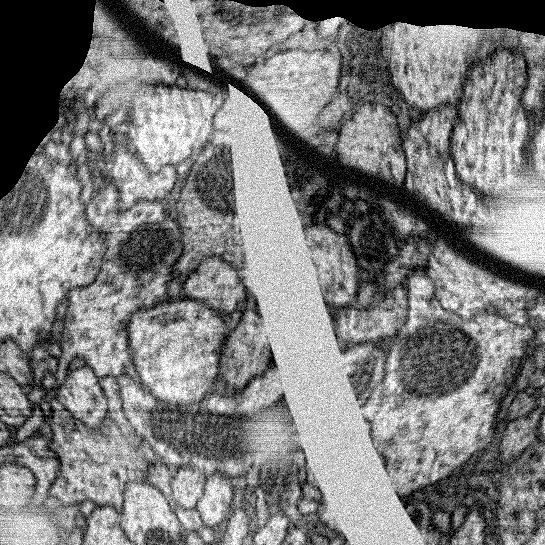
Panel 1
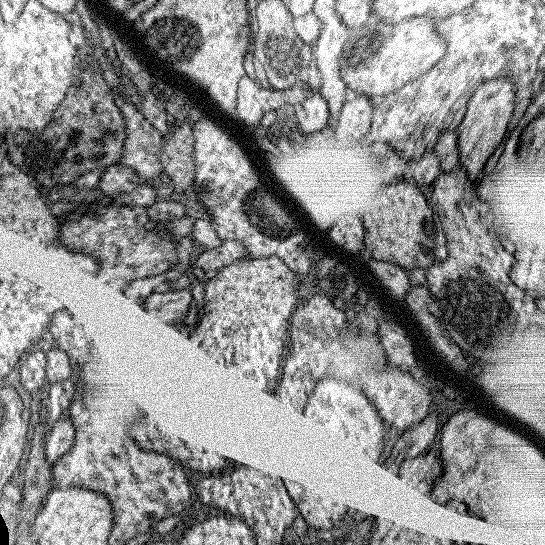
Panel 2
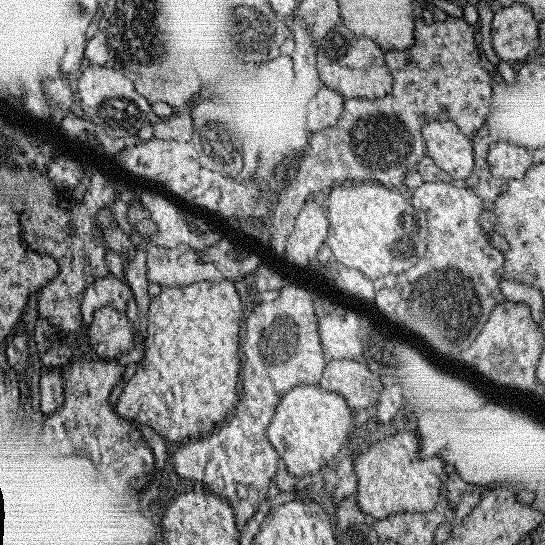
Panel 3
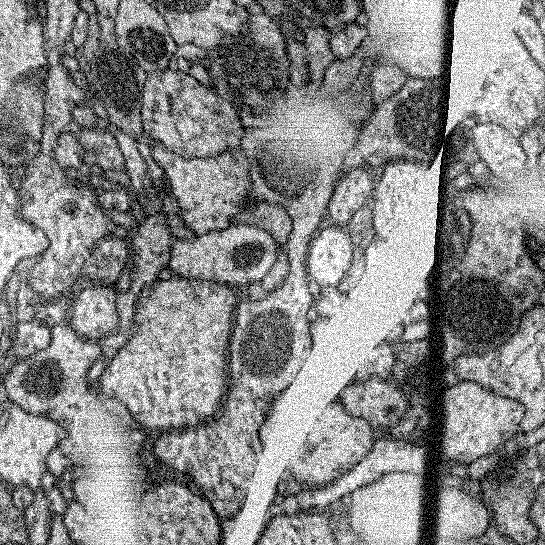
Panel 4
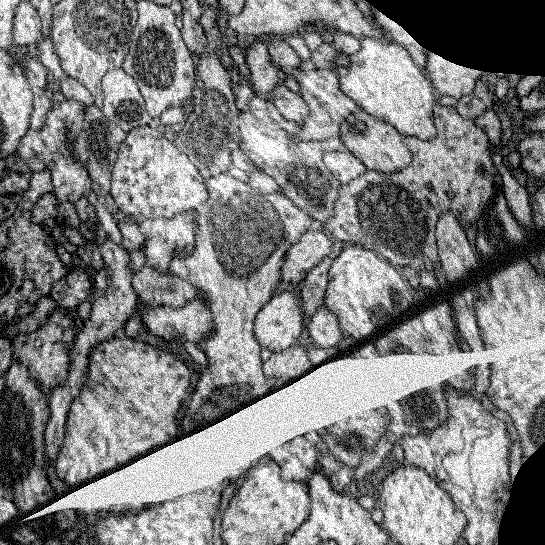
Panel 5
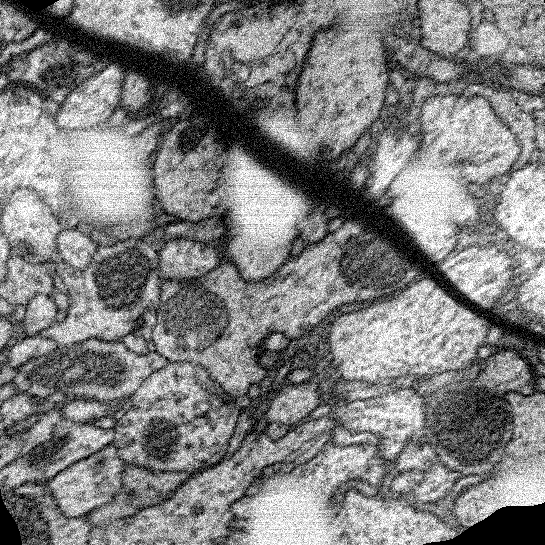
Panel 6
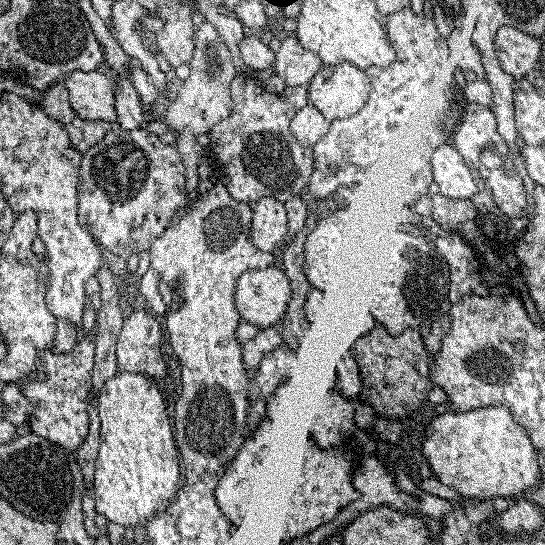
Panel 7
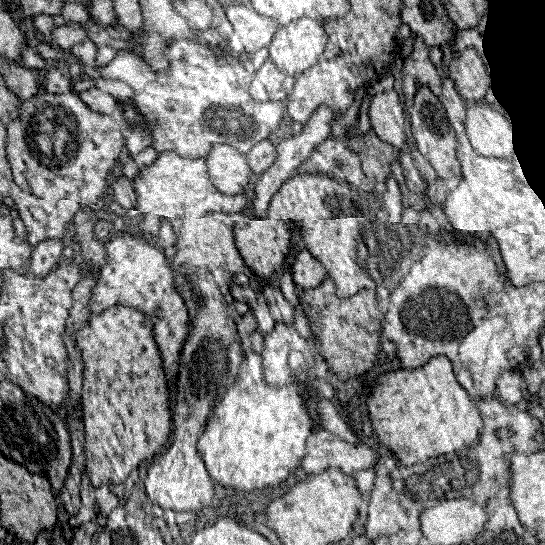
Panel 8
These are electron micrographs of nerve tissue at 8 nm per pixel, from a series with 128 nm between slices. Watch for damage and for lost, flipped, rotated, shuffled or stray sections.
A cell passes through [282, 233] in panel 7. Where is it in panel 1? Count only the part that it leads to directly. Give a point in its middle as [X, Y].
[248, 348]

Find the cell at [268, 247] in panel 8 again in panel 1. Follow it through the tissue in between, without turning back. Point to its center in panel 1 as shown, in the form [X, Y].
[327, 259]

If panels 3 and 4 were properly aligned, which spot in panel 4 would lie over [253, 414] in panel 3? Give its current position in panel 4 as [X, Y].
[243, 414]

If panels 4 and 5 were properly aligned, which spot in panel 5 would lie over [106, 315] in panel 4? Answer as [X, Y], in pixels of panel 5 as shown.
[61, 357]

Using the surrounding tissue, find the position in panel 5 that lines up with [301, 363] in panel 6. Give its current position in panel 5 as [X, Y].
[156, 318]

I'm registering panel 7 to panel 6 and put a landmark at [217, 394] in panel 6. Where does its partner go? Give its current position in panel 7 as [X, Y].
[146, 236]

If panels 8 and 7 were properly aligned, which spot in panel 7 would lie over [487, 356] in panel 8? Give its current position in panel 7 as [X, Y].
[538, 399]

